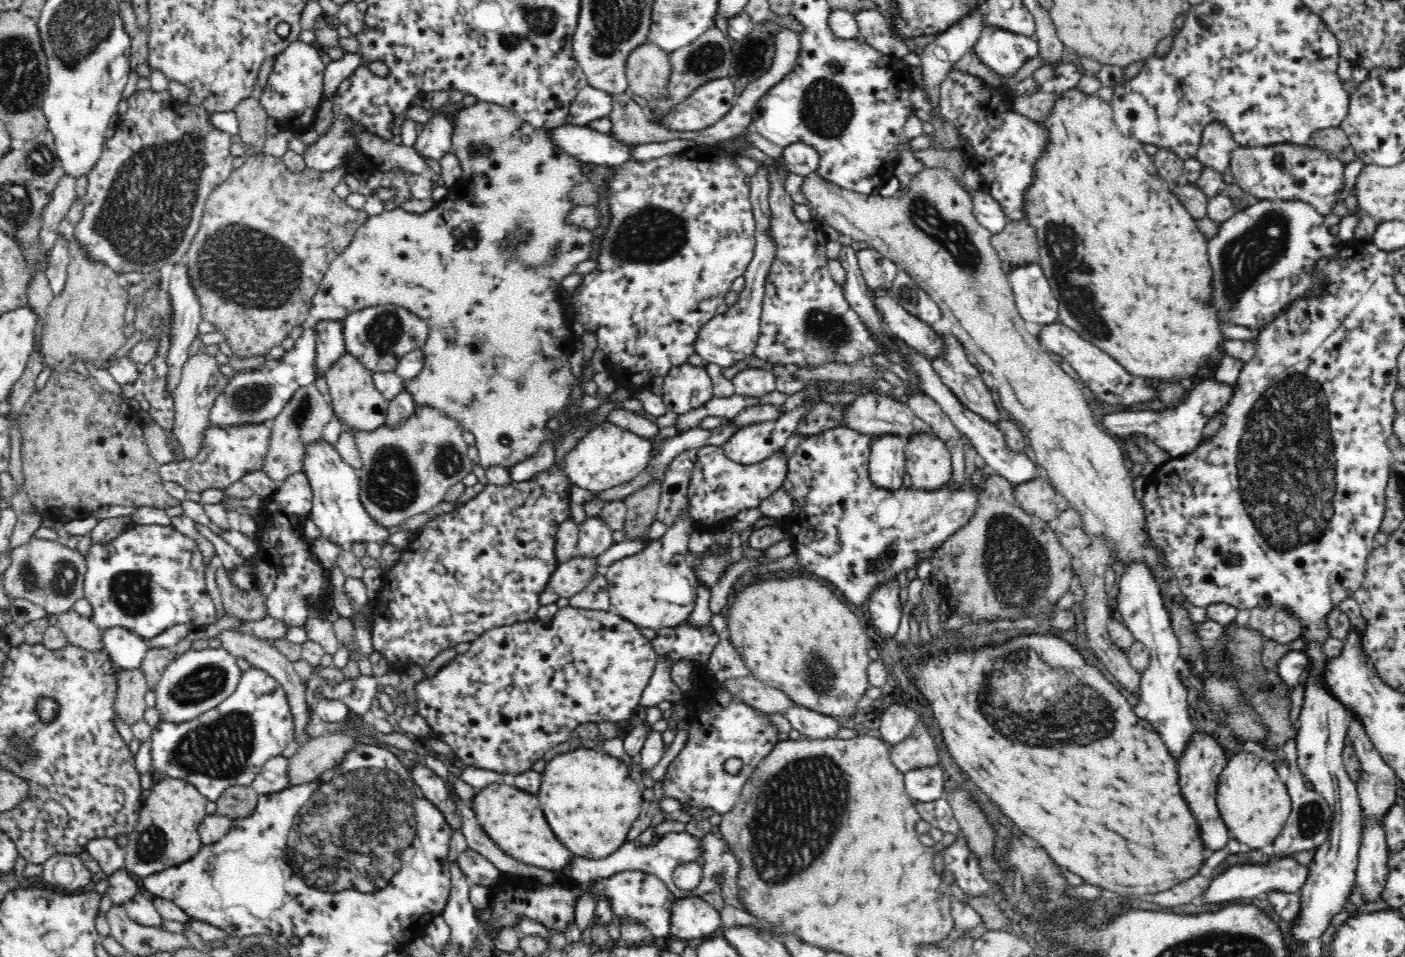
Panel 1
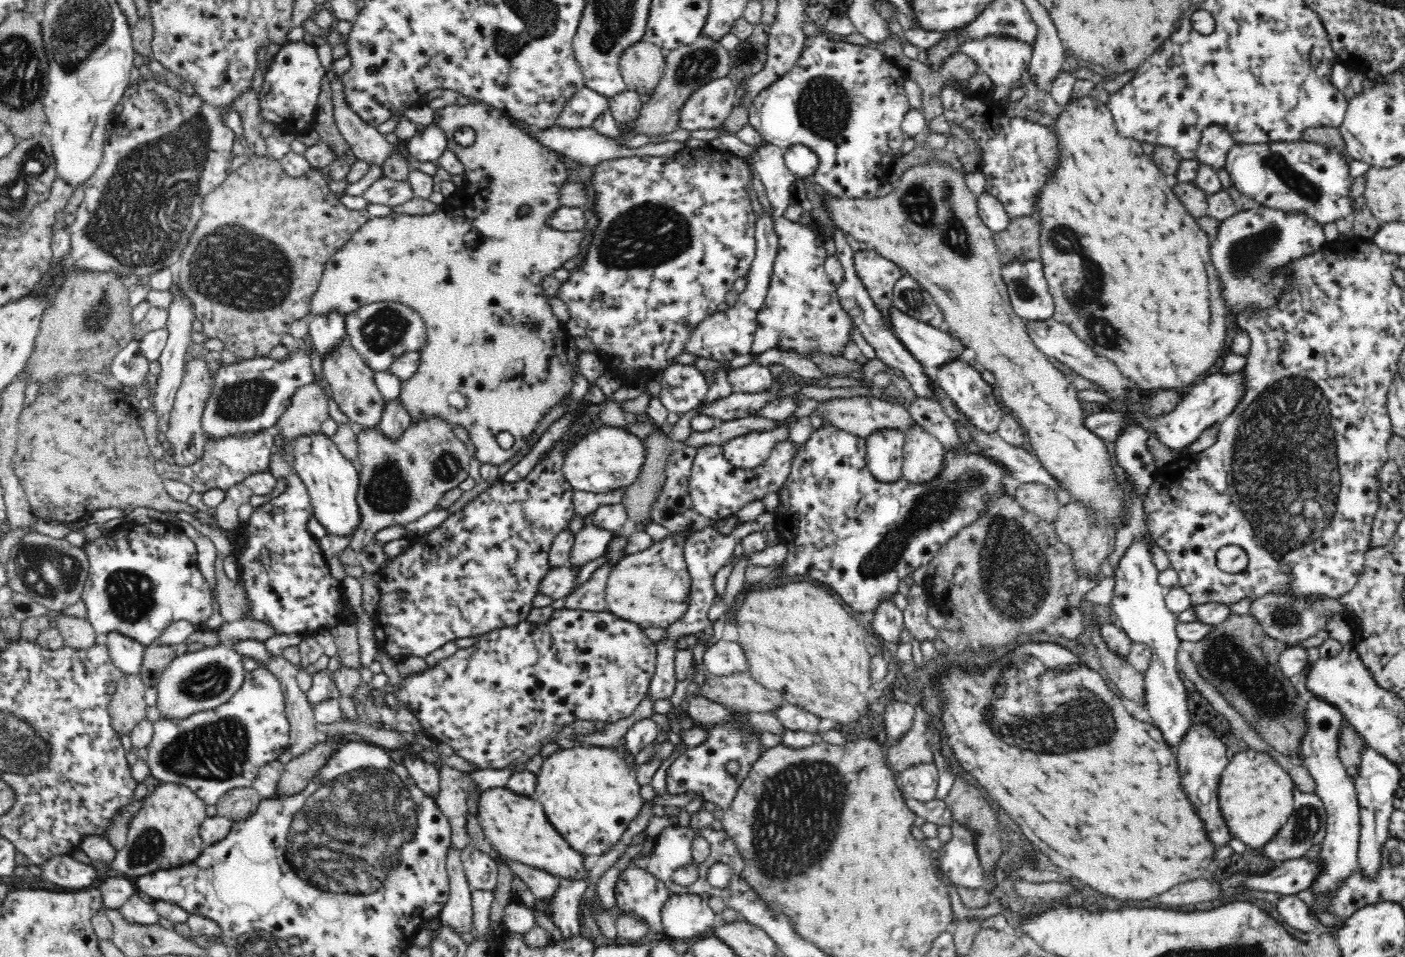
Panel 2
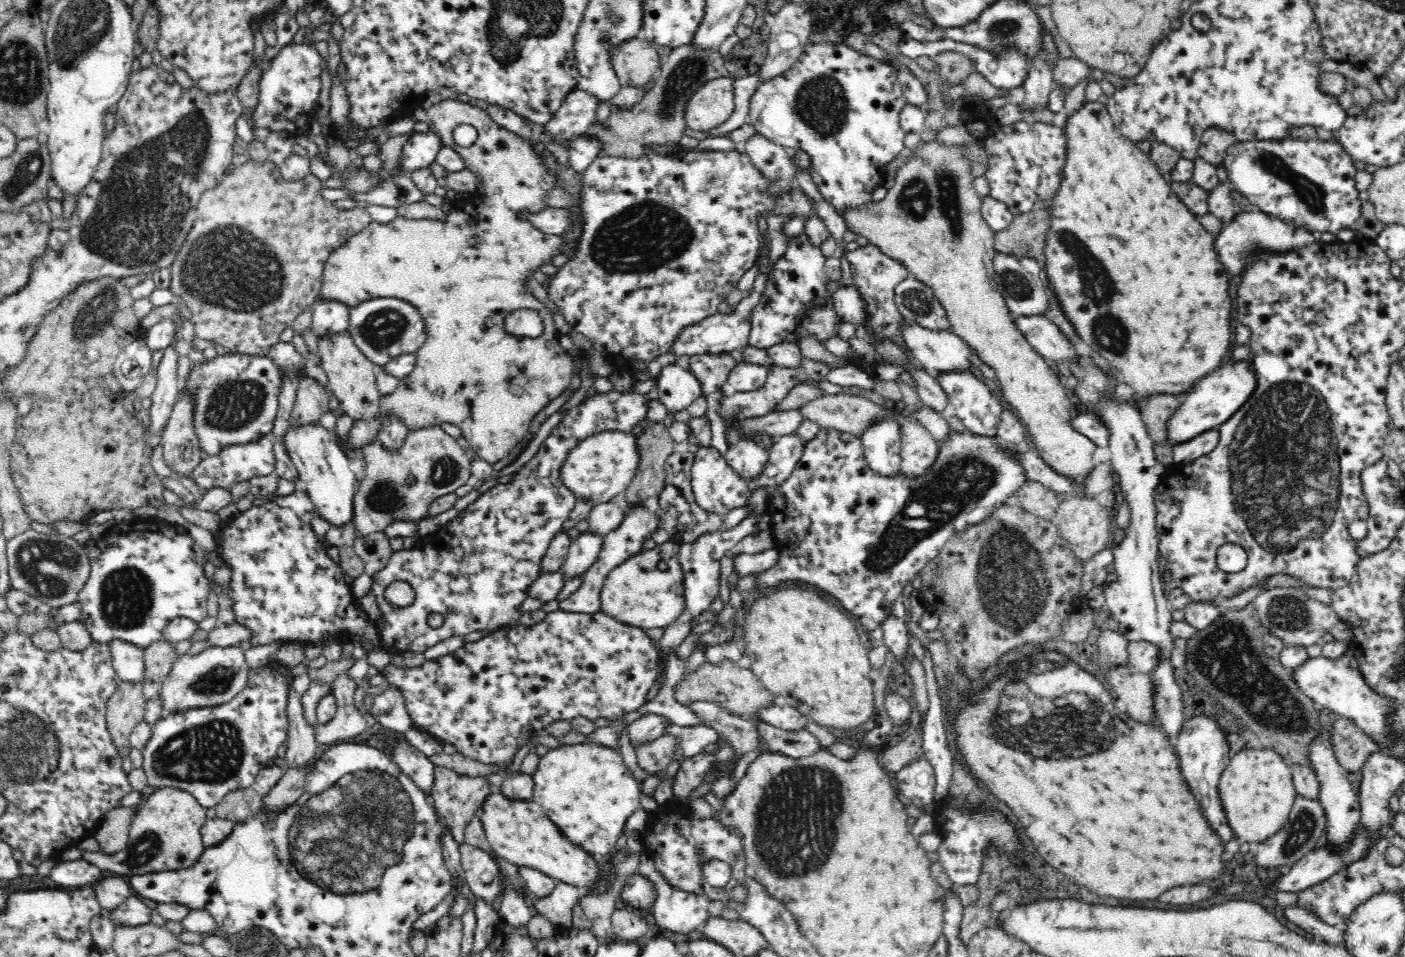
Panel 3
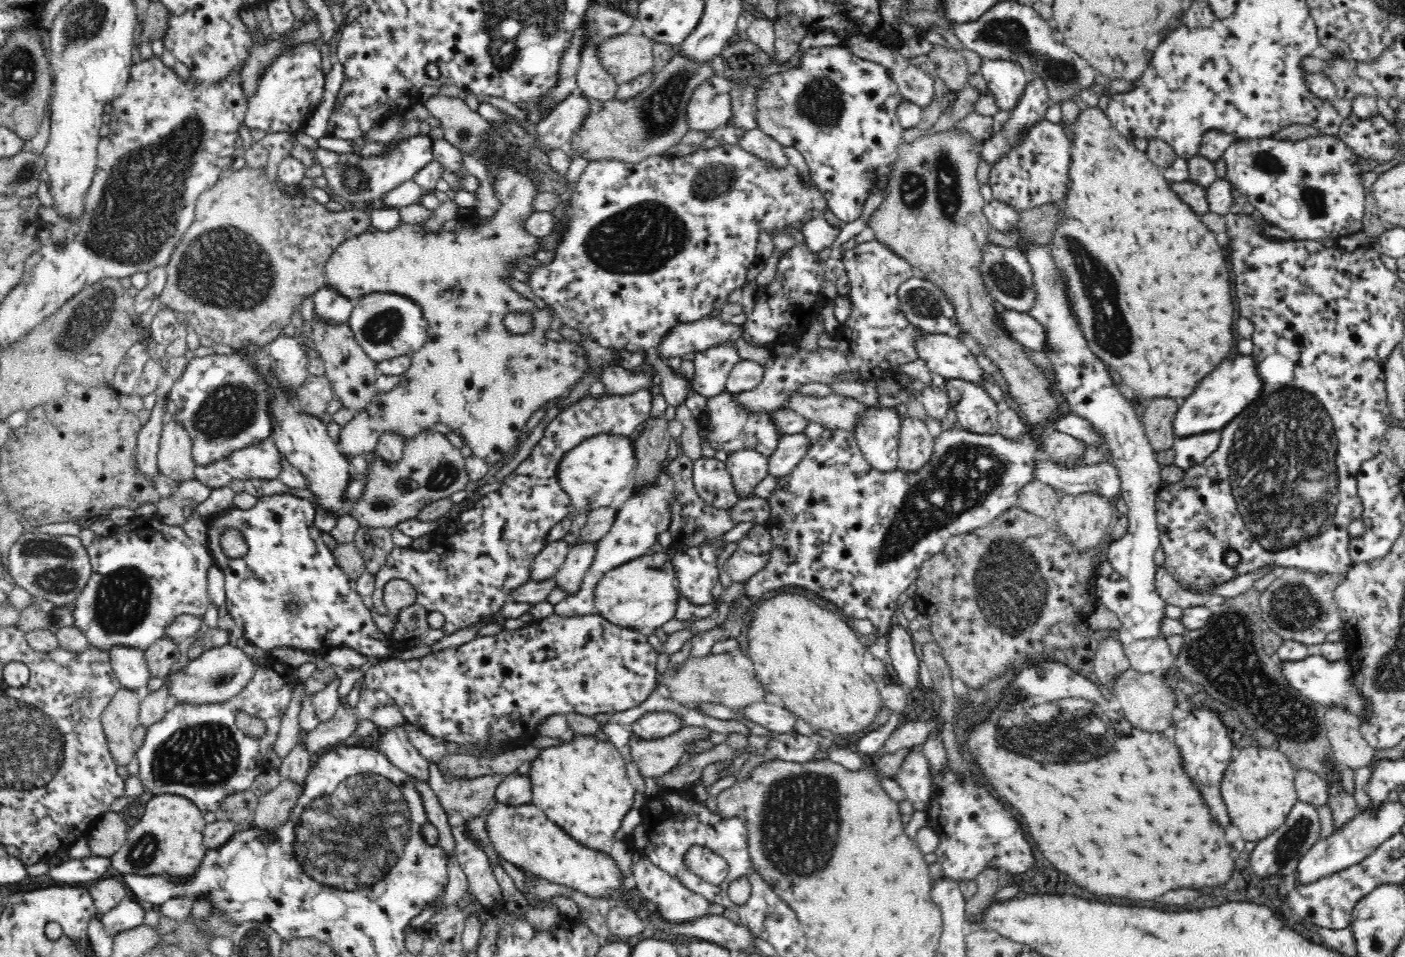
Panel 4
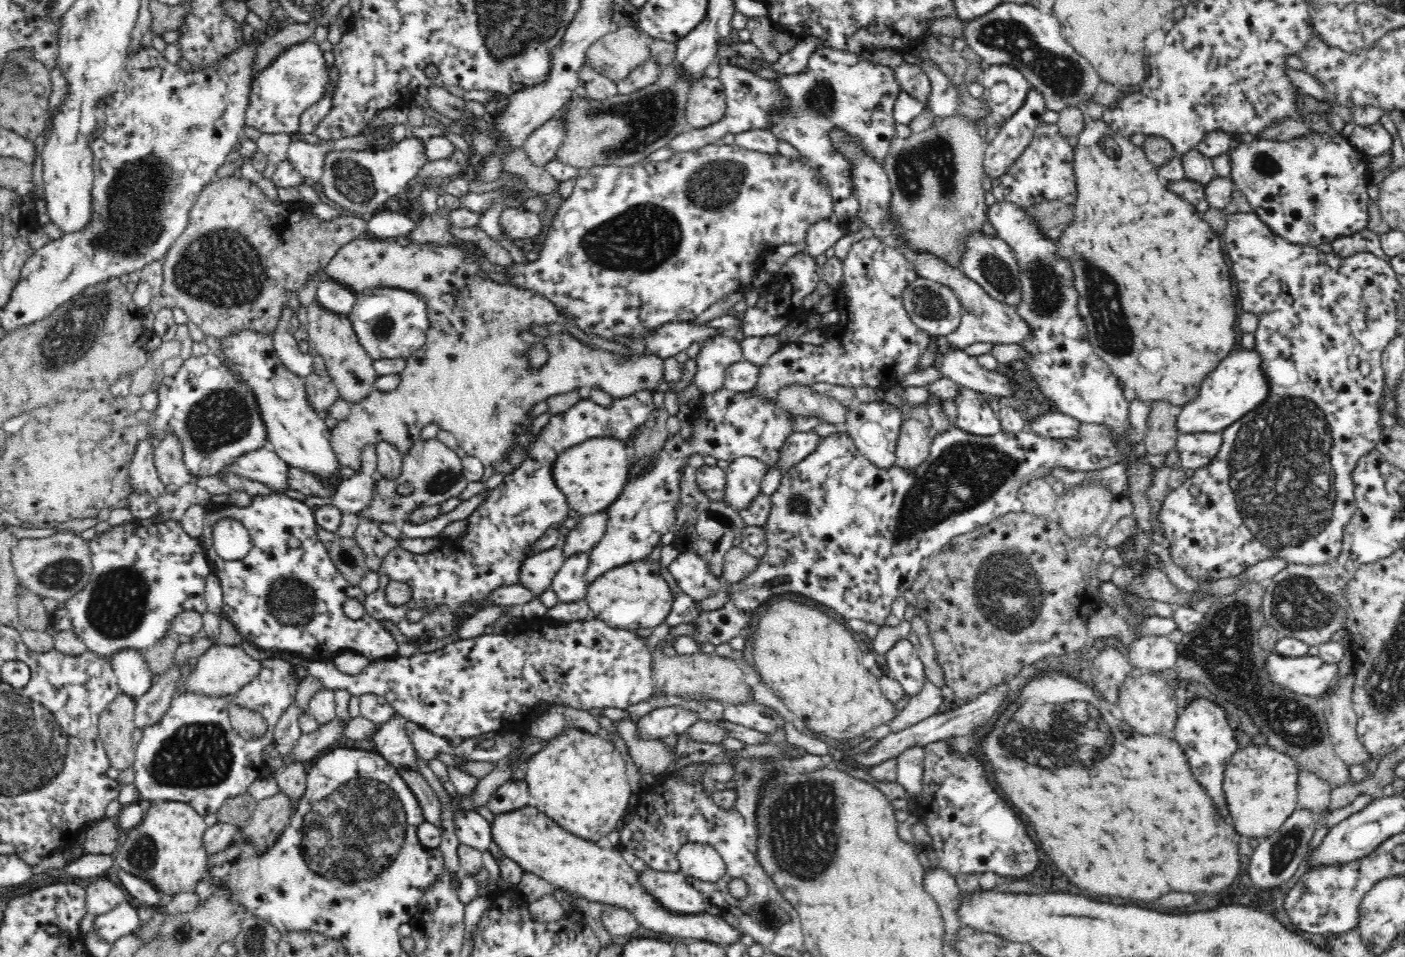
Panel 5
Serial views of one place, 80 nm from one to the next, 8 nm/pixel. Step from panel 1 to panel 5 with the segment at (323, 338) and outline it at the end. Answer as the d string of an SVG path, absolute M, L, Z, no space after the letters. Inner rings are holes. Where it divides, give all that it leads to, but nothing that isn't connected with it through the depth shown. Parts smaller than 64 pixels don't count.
M325 277L318 285L315 300L326 310L348 315L355 303L356 292L333 278Z

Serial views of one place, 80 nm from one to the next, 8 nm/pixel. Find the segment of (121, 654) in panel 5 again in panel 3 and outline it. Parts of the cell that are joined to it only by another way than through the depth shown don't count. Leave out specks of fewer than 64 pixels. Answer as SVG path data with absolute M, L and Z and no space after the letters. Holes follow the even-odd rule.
M122 640L109 642L111 662L121 681L128 683L145 682L145 663L143 648L126 643Z

